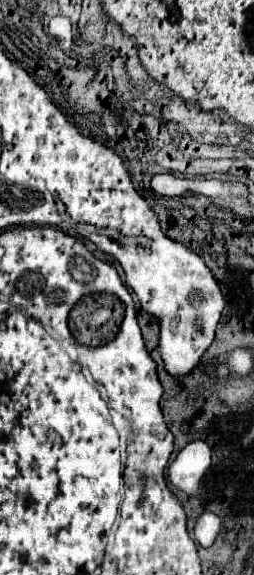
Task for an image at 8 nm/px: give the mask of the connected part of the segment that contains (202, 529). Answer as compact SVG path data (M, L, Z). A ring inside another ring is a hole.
M204 509L203 515L199 517L199 521L197 521L197 525L195 525L195 541L197 541L201 547L209 549L209 547L215 543L217 535L219 535L219 529L221 529L219 517L213 515L213 512Z

